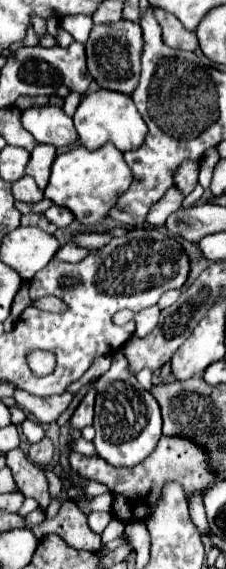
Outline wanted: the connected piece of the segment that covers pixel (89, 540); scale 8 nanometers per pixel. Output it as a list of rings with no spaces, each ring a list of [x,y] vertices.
[[[65,501],[57,513],[55,519],[45,519],[41,525],[33,529],[35,537],[47,537],[49,533],[57,533],[67,545],[83,551],[99,551],[101,549],[101,537],[93,533],[87,525],[87,517],[77,509],[73,501]]]

